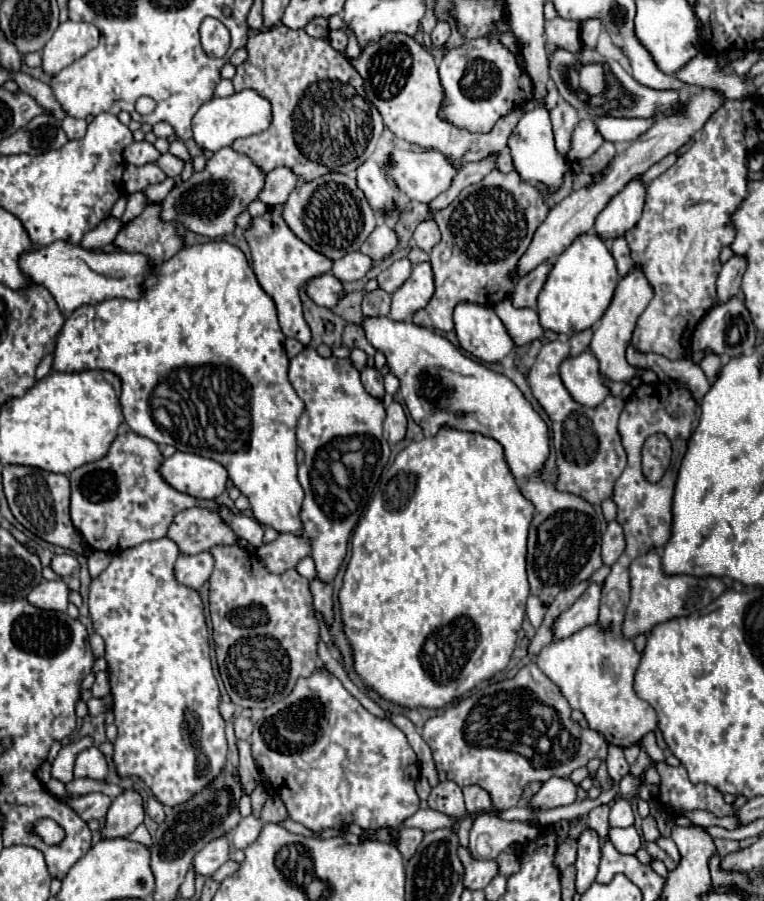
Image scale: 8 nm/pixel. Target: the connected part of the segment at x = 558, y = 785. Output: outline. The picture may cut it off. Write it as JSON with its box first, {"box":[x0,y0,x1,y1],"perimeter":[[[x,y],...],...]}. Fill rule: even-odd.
{"box":[529,777,577,809],"perimeter":[[[551,777],[541,785],[541,789],[529,799],[531,809],[555,809],[571,805],[577,799],[577,787],[571,779]]]}

